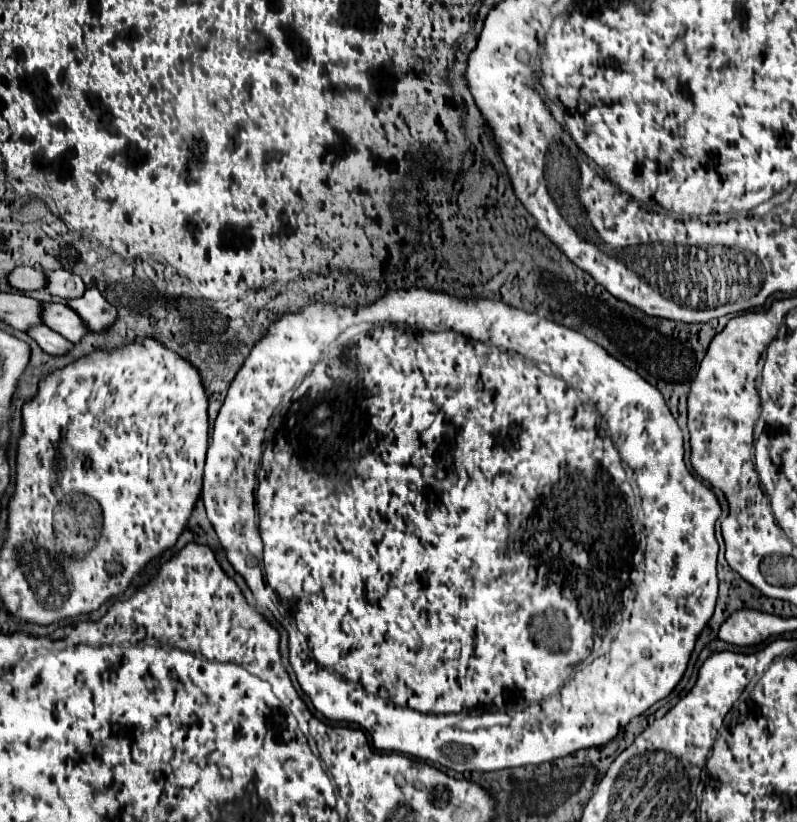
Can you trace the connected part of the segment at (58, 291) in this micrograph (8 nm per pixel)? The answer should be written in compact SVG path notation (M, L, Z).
M50 271L48 291L56 297L70 301L76 297L82 297L86 291L86 285L78 275L74 275L70 271Z

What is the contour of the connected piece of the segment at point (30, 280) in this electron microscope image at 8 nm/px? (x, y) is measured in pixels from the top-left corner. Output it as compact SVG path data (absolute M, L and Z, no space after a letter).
M16 267L10 273L10 285L20 291L36 291L36 289L46 289L48 279L44 271L38 271L32 267Z

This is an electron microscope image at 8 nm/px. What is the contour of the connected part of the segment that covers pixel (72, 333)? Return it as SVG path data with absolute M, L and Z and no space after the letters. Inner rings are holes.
M46 303L46 325L72 343L78 343L90 331L78 313L66 303Z

